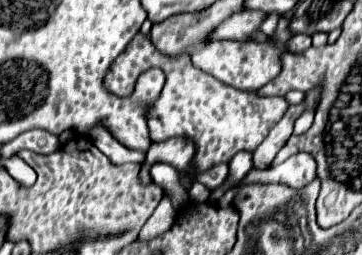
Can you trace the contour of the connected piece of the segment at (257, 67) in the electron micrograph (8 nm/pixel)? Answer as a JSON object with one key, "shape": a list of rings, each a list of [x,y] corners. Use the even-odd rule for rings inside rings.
{"shape":[[[281,18],[277,32],[273,34],[271,42],[237,42],[237,40],[213,40],[209,46],[205,46],[205,50],[195,50],[191,54],[193,66],[201,68],[203,72],[215,76],[217,80],[221,80],[227,86],[233,86],[237,90],[245,90],[245,92],[255,92],[261,86],[265,86],[269,80],[273,80],[281,66],[279,66],[279,56],[285,50],[285,42],[291,38],[289,34],[289,20]]]}

